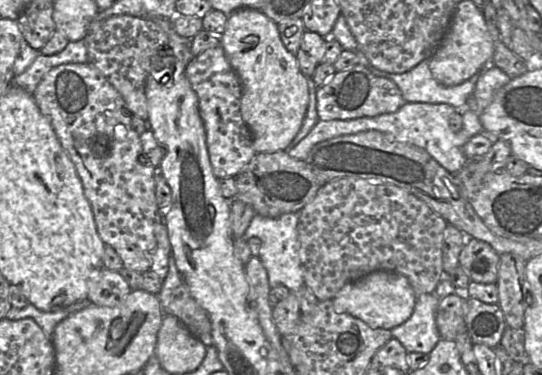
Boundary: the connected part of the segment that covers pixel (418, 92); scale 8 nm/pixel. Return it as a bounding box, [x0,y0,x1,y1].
[357,49,481,111]

